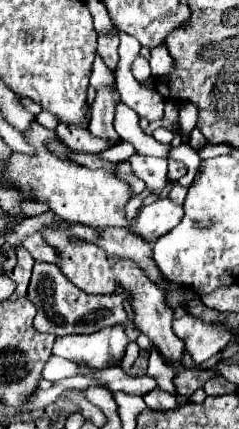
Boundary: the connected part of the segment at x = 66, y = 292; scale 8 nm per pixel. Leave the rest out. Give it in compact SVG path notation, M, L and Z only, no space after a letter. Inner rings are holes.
M34 263L28 299L38 309L38 315L34 317L34 329L40 333L52 333L56 337L90 335L110 325L122 325L130 342L135 342L139 335L129 324L128 315L122 305L122 295L88 295L76 285L72 285L52 263Z

